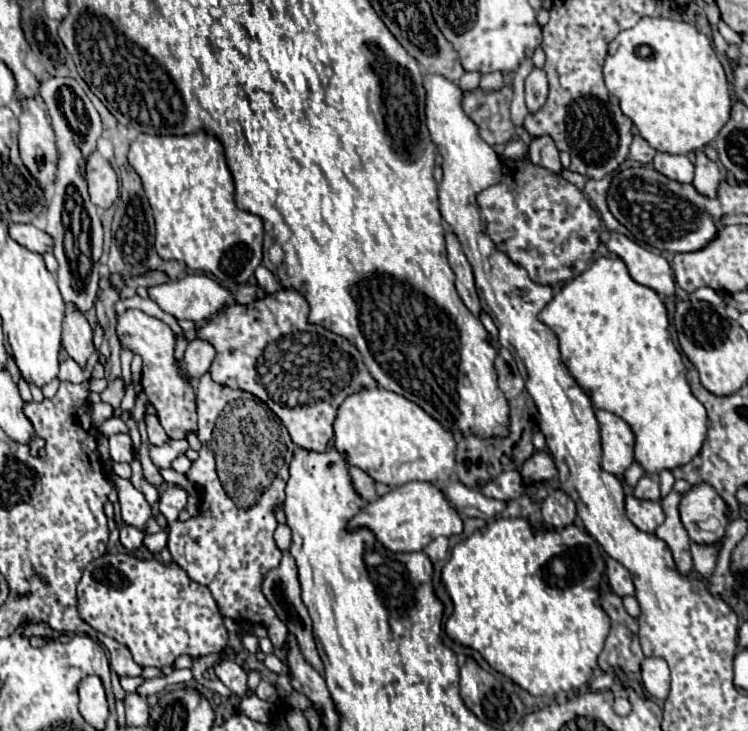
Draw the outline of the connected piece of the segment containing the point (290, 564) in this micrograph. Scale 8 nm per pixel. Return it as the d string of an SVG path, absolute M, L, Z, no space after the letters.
M289 550L283 552L283 558L281 558L281 564L273 570L269 570L263 578L263 586L261 586L265 598L269 600L269 604L273 606L277 618L281 622L285 622L287 630L293 632L293 636L297 638L297 644L301 648L301 654L305 656L305 660L319 672L323 674L323 662L317 654L317 648L315 648L315 640L313 640L313 632L311 632L311 620L309 620L309 614L307 614L307 608L301 600L301 588L299 588L299 580L297 580L297 566L295 566L295 560L291 556Z

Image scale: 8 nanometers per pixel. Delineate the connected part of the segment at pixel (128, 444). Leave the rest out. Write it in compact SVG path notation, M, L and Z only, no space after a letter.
M113 434L109 436L109 450L111 450L111 458L113 462L133 462L133 442L129 438L129 434Z

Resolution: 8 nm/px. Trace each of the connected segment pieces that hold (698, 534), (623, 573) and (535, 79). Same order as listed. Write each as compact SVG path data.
M709 484L693 486L687 494L683 494L679 512L689 538L697 544L715 544L721 538L719 532L703 532L699 528L699 524L705 522L709 516L717 518L721 526L731 522L729 506L725 504L725 500L721 500L721 496Z
M607 558L607 572L605 574L607 574L607 582L609 582L611 590L617 592L619 596L635 594L635 588L633 588L633 582L631 582L629 570L623 568L617 560Z
M533 68L525 80L525 104L531 114L537 112L537 108L541 108L541 104L545 104L547 88L549 86L547 86L545 72L541 68Z

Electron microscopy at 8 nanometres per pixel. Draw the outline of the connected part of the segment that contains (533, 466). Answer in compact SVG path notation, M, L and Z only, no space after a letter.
M535 452L521 468L521 478L525 484L541 484L545 480L555 478L557 470L555 470L555 462L551 460L549 454L545 452Z

